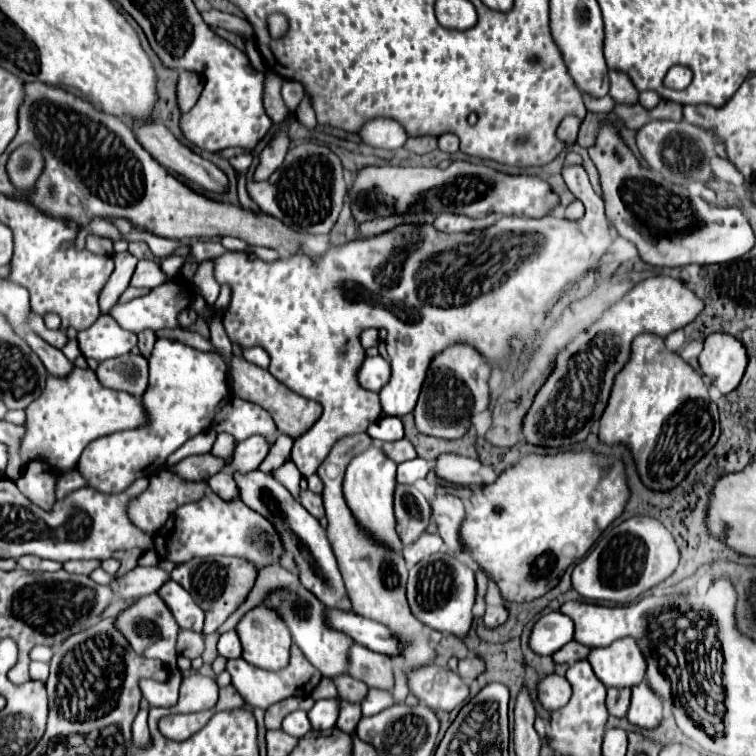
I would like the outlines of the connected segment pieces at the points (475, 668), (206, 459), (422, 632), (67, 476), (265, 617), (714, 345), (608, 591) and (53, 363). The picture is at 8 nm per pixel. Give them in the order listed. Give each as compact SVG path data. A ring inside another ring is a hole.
M474 653L474 655L470 655L466 661L460 661L460 665L458 665L458 675L466 681L466 683L470 683L470 681L474 681L478 675L482 675L486 671L486 663Z
M204 453L204 455L186 457L178 465L170 467L170 469L180 473L180 477L190 479L190 481L200 481L200 479L208 481L208 477L222 471L226 465L228 465L226 459L220 459L220 457L212 455L212 453Z
M366 433L360 435L350 435L340 439L330 455L324 459L324 463L318 469L320 479L324 481L324 507L326 507L326 519L328 519L328 541L334 549L334 555L338 559L340 573L344 577L348 597L352 601L352 611L356 611L362 617L368 617L372 621L382 623L384 627L392 629L400 637L400 641L410 641L408 649L404 649L404 667L408 669L418 669L420 665L428 665L436 659L436 651L430 647L430 637L428 637L428 627L412 615L408 609L406 601L406 579L408 579L408 569L404 565L404 557L392 549L386 549L378 543L374 543L356 523L352 517L344 495L342 495L342 479L348 463L356 453L362 453L366 447L376 445L374 439L370 439Z
M64 471L64 475L60 477L58 485L56 485L56 499L62 501L68 493L84 487L84 477L78 471Z
M258 605L258 607L246 611L244 617L236 625L236 633L242 643L242 657L248 663L268 669L268 671L286 667L292 639L290 639L290 633L288 633L288 627L284 625L284 621L280 621L280 617L276 617L276 613L272 613L272 609L268 609L268 605Z
M712 333L706 337L698 361L720 393L726 395L738 387L748 365L748 355L742 341L736 341L736 337L728 333Z
M630 517L600 537L596 547L576 563L572 587L590 601L632 603L654 585L668 579L678 567L680 551L672 533L652 517Z
M28 331L24 339L32 347L32 351L42 359L42 363L46 365L50 375L64 377L64 375L68 375L72 371L72 363L64 357L64 353L60 349L52 347L52 345L48 345L40 335L36 335L34 331Z

